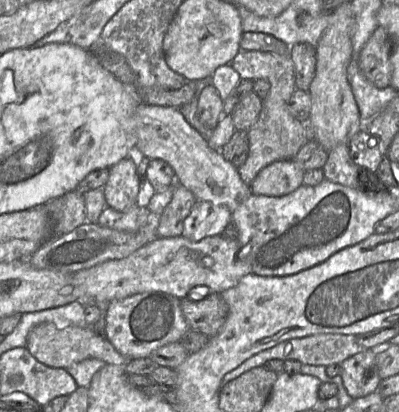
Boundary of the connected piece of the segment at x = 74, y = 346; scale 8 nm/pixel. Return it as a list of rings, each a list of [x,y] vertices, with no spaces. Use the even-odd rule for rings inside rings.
[[[50,322],[41,323],[31,329],[25,347],[39,362],[52,368],[65,369],[88,358],[97,358],[106,364],[117,366],[125,366],[129,361],[114,348],[105,336],[96,333],[90,326],[84,328],[72,325],[58,327]]]

